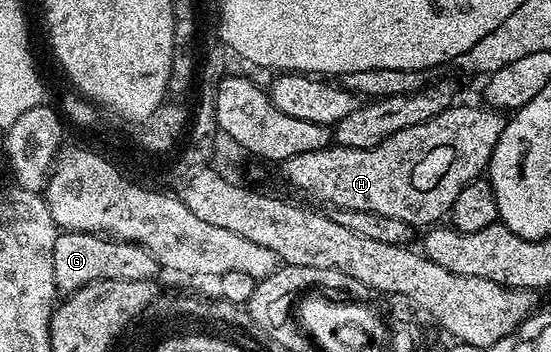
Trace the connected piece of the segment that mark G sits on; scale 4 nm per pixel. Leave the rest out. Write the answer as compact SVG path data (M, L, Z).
M67 230L59 233L56 244L52 248L52 276L56 288L63 295L72 294L75 290L84 288L93 282L115 278L116 280L144 280L153 279L154 273L159 273L158 262L151 254L134 242L119 242L117 238L107 238L100 234L85 234L84 232L72 232Z

